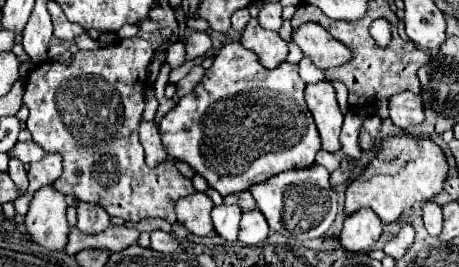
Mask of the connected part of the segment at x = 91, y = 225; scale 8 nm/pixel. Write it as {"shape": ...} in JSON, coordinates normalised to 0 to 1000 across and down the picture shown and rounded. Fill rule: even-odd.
{"shape":[[[172,760],[168,768],[168,850],[181,873],[216,873],[237,850],[242,805],[207,760]]]}

